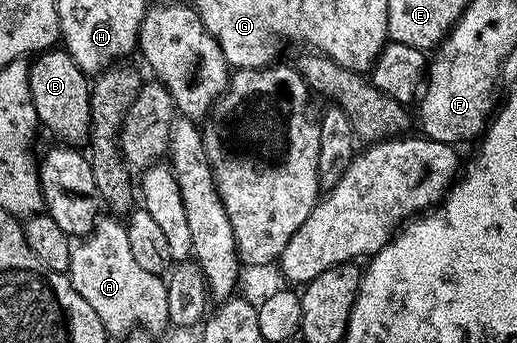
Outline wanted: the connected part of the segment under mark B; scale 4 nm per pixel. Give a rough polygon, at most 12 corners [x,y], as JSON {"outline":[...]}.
{"outline":[[63,48],[30,59],[39,122],[64,143],[91,132],[88,75]]}

